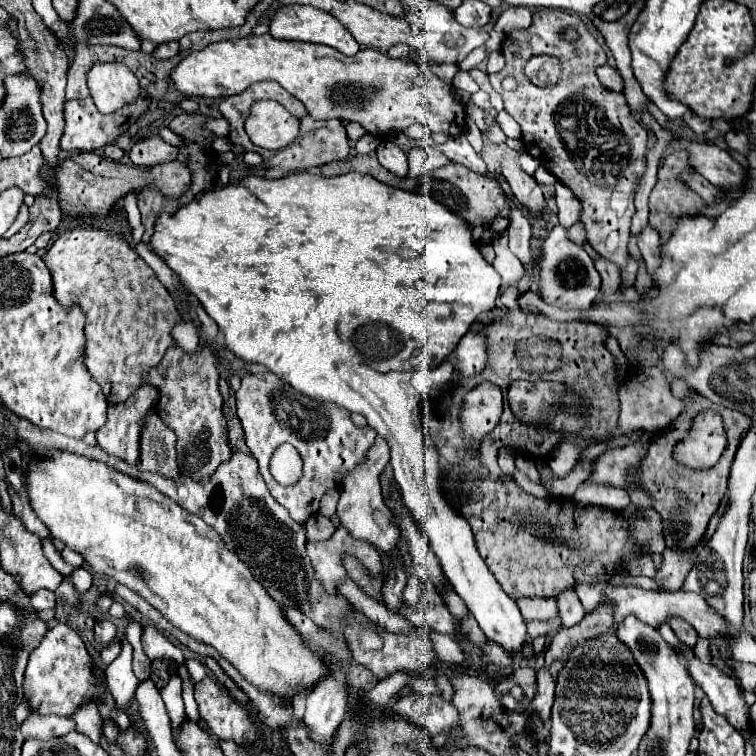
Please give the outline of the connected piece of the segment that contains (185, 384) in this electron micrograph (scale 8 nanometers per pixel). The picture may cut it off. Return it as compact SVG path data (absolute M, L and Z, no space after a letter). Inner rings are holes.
M204 345L190 355L180 347L170 347L164 361L158 367L150 369L146 383L152 383L160 389L156 411L162 421L178 435L176 449L182 475L188 475L196 481L206 481L214 473L214 469L232 453L228 445L226 417L222 413L222 395L218 391L214 351Z

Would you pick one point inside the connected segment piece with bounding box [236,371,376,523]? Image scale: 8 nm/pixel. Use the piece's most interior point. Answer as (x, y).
(272, 413)

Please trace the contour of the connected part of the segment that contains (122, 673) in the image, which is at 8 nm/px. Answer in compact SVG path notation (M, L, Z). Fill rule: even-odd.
M122 637L120 645L122 645L120 655L106 667L108 691L114 697L118 711L128 709L132 705L138 683L140 683L140 679L132 671L132 653L134 653L134 649L132 649L130 641L126 637Z

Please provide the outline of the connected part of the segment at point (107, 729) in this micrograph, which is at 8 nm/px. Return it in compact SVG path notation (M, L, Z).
M110 717L104 719L104 737L106 737L106 743L108 743L108 745L116 745L118 733L120 733L120 729L118 729L116 721L110 719Z

